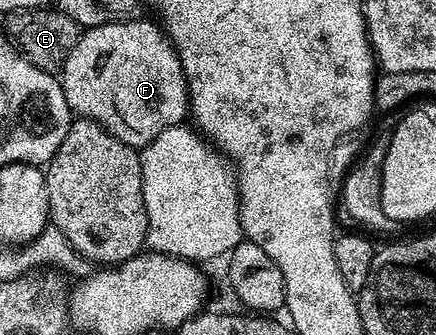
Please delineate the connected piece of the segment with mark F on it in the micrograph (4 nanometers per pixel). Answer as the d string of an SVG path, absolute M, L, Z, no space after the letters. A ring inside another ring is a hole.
M134 19L107 23L103 27L86 29L78 36L67 63L60 71L59 80L69 110L77 117L99 123L108 133L138 151L150 145L157 135L182 124L190 116L189 88L185 72L173 42L160 24Z

